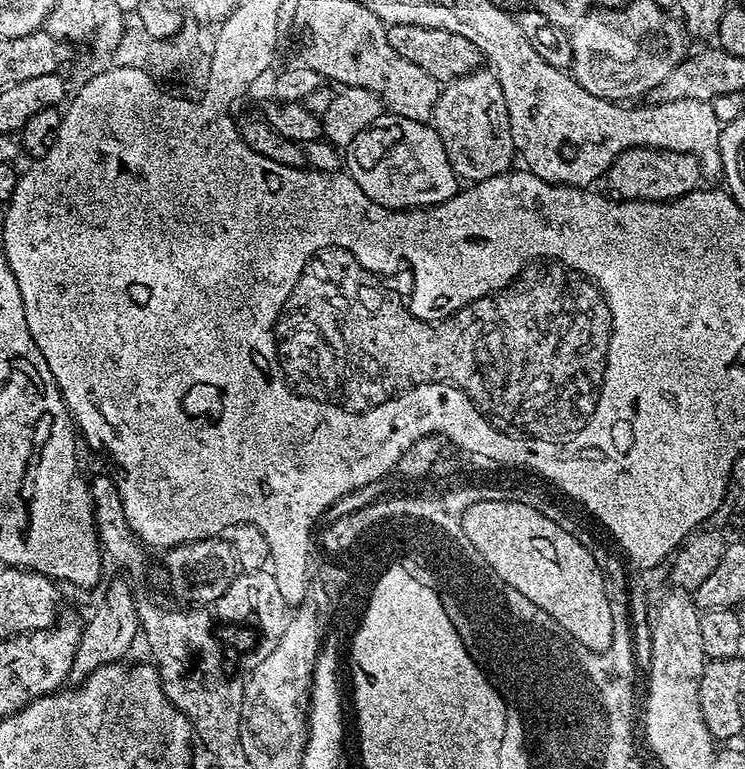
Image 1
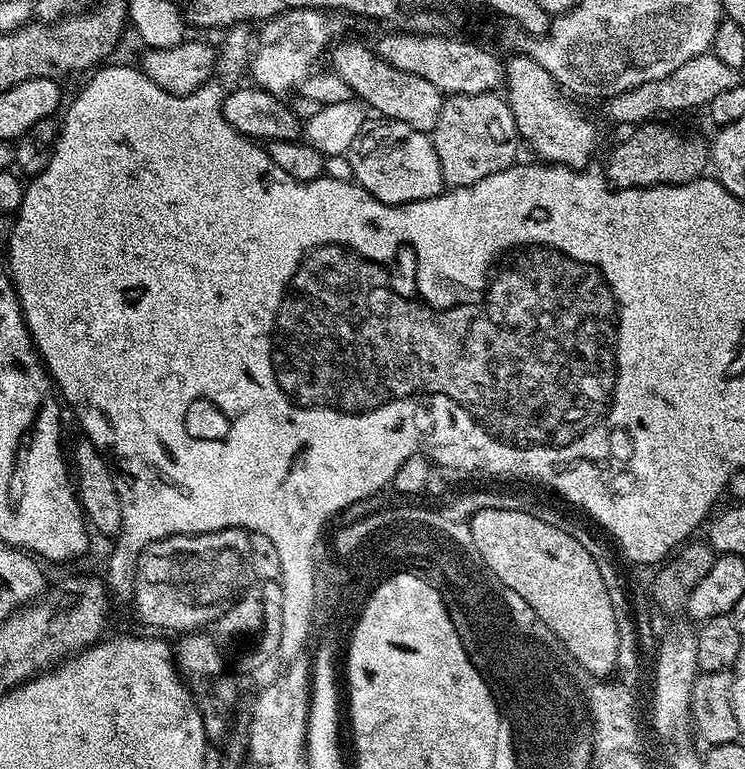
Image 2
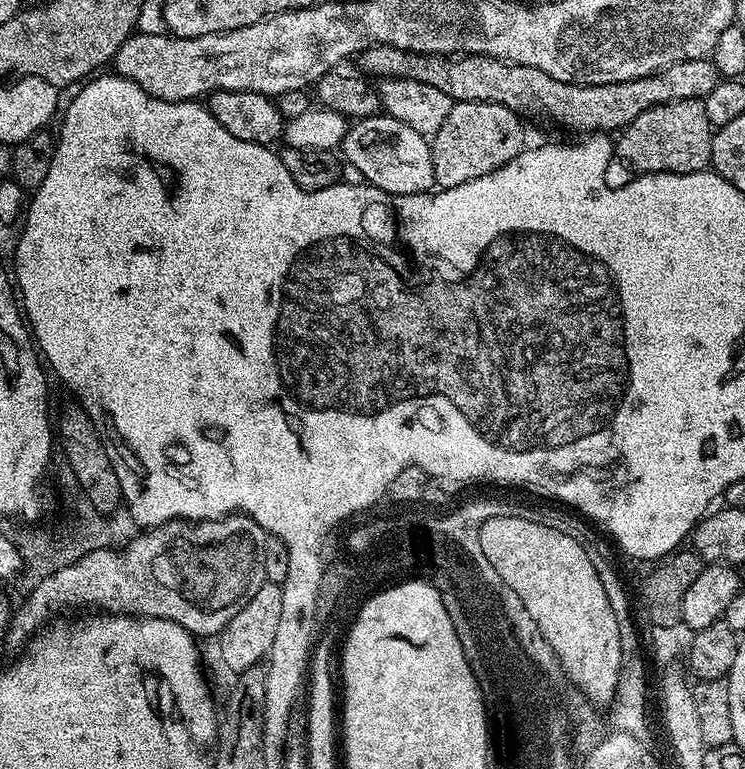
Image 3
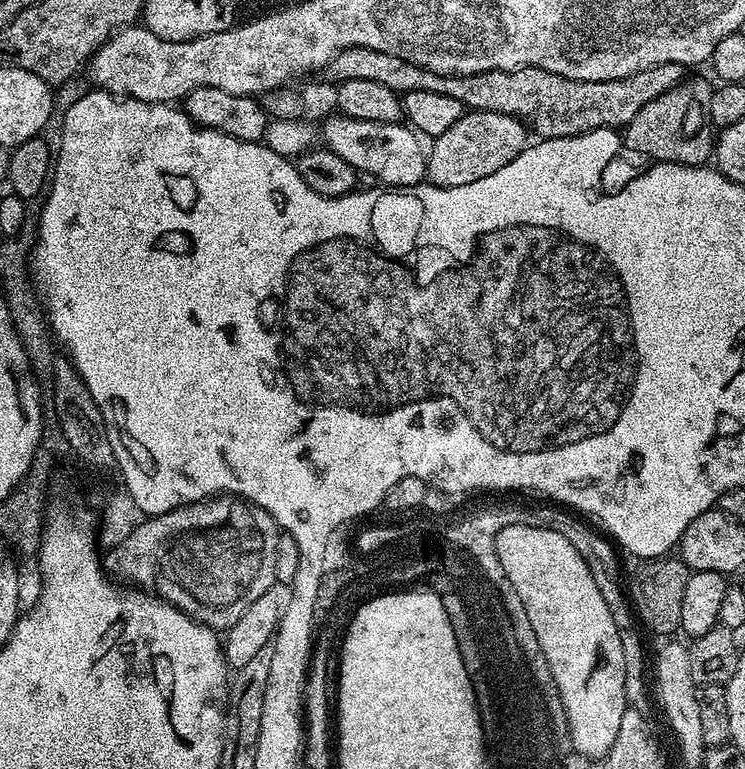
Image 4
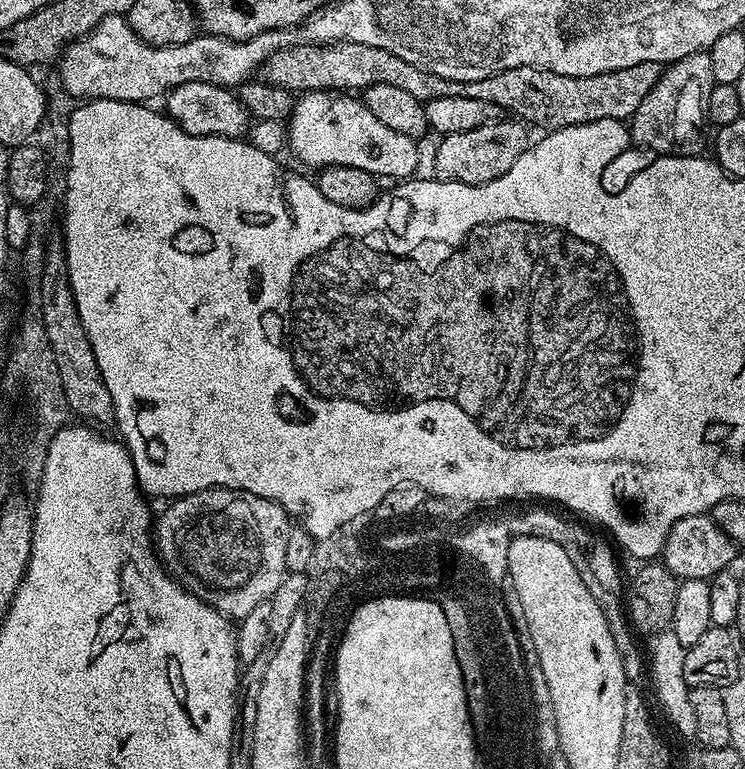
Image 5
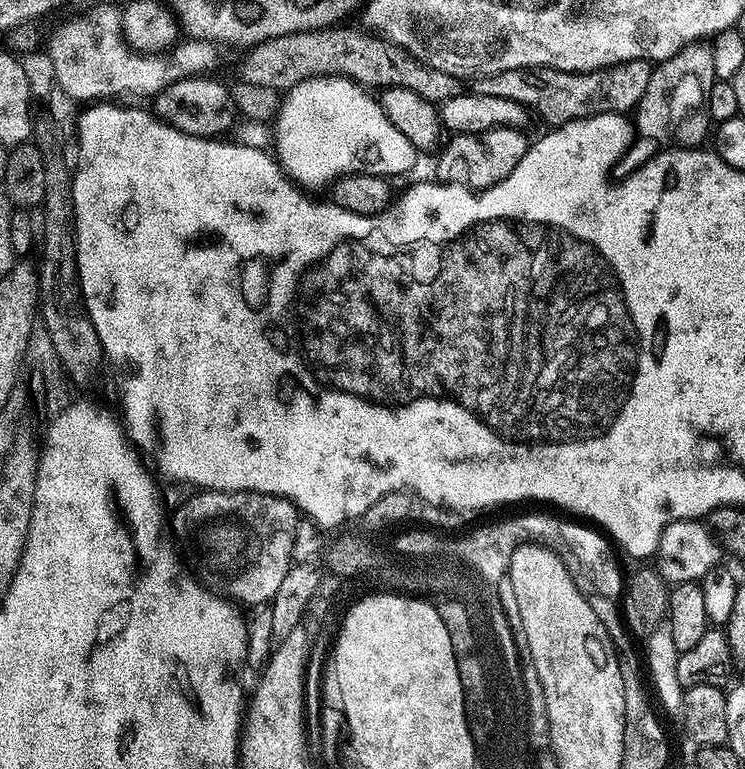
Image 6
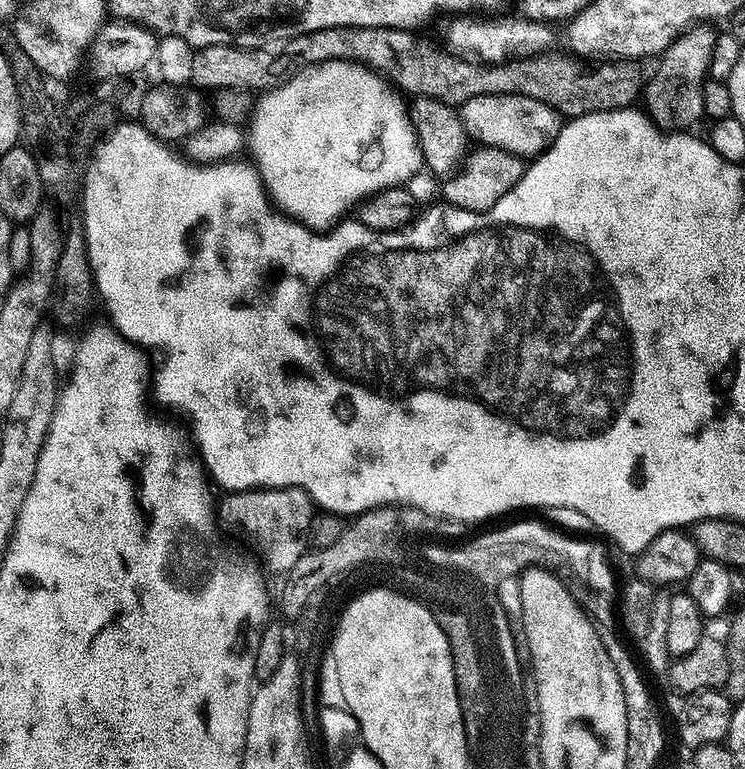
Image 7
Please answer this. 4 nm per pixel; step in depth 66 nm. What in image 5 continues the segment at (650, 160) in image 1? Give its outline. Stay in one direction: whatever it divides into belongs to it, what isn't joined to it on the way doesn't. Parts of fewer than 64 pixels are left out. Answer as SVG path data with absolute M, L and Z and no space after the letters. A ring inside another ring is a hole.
M707 51L695 52L676 60L661 71L654 90L642 98L638 110L630 118L630 140L641 144L652 154L666 156L694 156L705 151L704 128L708 124L706 102L710 90L716 85L714 70L710 70Z

